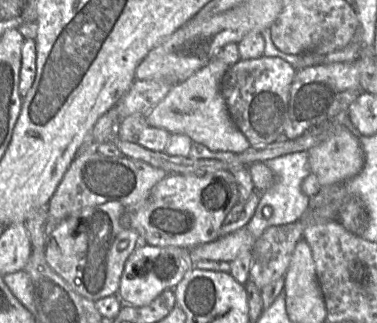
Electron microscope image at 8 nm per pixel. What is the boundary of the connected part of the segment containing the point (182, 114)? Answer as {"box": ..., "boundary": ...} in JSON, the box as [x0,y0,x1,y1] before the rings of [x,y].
{"box":[146,58,251,153],"boundary":[[[214,58],[185,81],[174,84],[166,96],[146,114],[149,125],[171,134],[187,135],[193,142],[203,144],[212,151],[242,153],[247,150],[251,145],[231,118],[221,92],[221,82],[229,67]]]}

